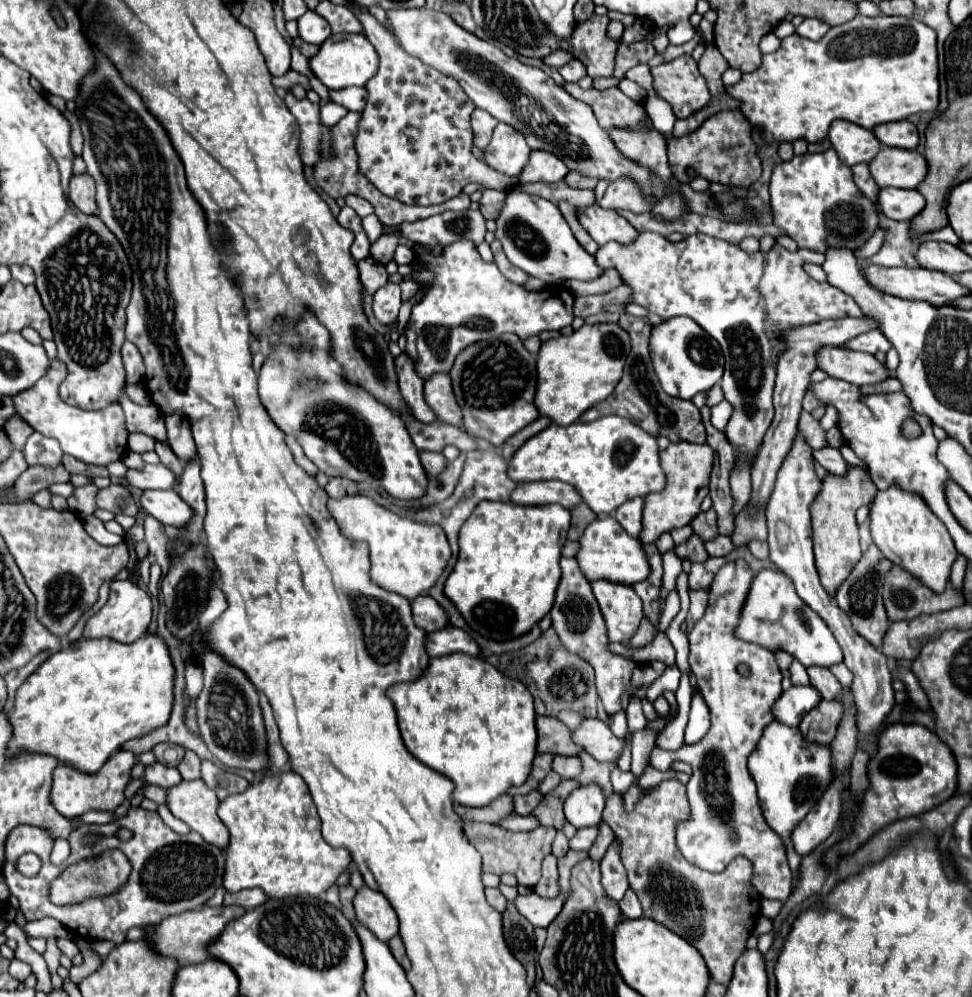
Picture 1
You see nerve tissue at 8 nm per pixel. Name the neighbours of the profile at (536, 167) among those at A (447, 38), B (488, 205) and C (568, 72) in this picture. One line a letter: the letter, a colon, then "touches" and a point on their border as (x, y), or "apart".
A: touches (554, 155)
B: apart
C: apart

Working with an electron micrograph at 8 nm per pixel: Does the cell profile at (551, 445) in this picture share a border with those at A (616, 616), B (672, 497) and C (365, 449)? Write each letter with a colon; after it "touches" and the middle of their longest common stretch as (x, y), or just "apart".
A: apart
B: touches (664, 475)
C: apart

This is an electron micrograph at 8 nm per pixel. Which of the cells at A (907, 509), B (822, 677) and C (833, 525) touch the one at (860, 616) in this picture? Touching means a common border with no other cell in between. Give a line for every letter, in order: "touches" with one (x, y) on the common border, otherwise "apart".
A: touches (883, 554)
B: apart
C: touches (847, 575)

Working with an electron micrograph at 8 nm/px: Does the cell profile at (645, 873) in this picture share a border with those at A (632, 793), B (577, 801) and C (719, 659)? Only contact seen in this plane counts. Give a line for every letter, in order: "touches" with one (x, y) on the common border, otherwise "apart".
A: touches (634, 805)
B: touches (602, 811)
C: touches (707, 869)

